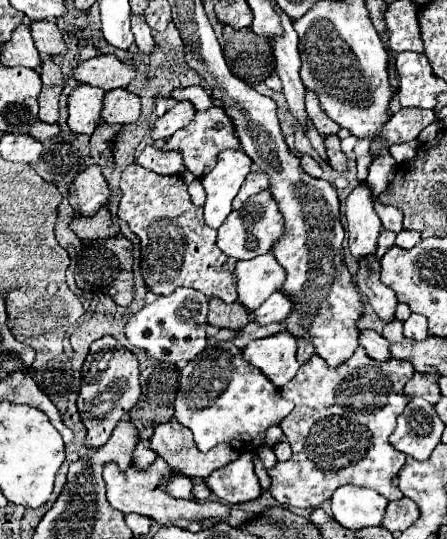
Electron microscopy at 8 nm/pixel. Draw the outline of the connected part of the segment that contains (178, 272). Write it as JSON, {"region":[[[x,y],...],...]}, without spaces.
{"region":[[[131,164],[121,172],[119,190],[121,190],[121,198],[119,198],[117,216],[129,224],[131,232],[137,234],[137,238],[141,242],[141,274],[143,274],[143,280],[145,280],[145,286],[149,292],[153,292],[157,296],[169,296],[177,288],[187,286],[187,288],[199,290],[207,298],[219,298],[225,304],[231,304],[237,300],[235,276],[233,276],[237,262],[231,260],[229,256],[225,256],[217,248],[217,244],[215,244],[217,230],[213,230],[205,224],[203,208],[191,204],[187,186],[181,176],[159,176],[139,164]]]}

